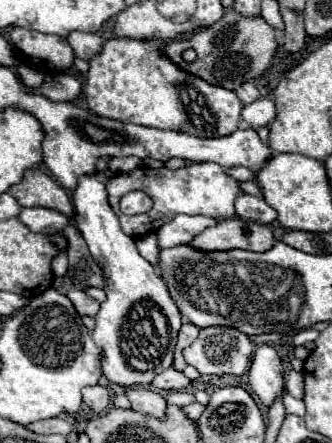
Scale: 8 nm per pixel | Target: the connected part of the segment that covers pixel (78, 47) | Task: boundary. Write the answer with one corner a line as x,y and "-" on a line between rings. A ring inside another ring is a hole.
73,31
67,35
67,43
73,47
75,55
79,59
87,59
91,61
91,57
95,57
95,53
99,53
103,41
99,35
95,33
83,33
83,31

